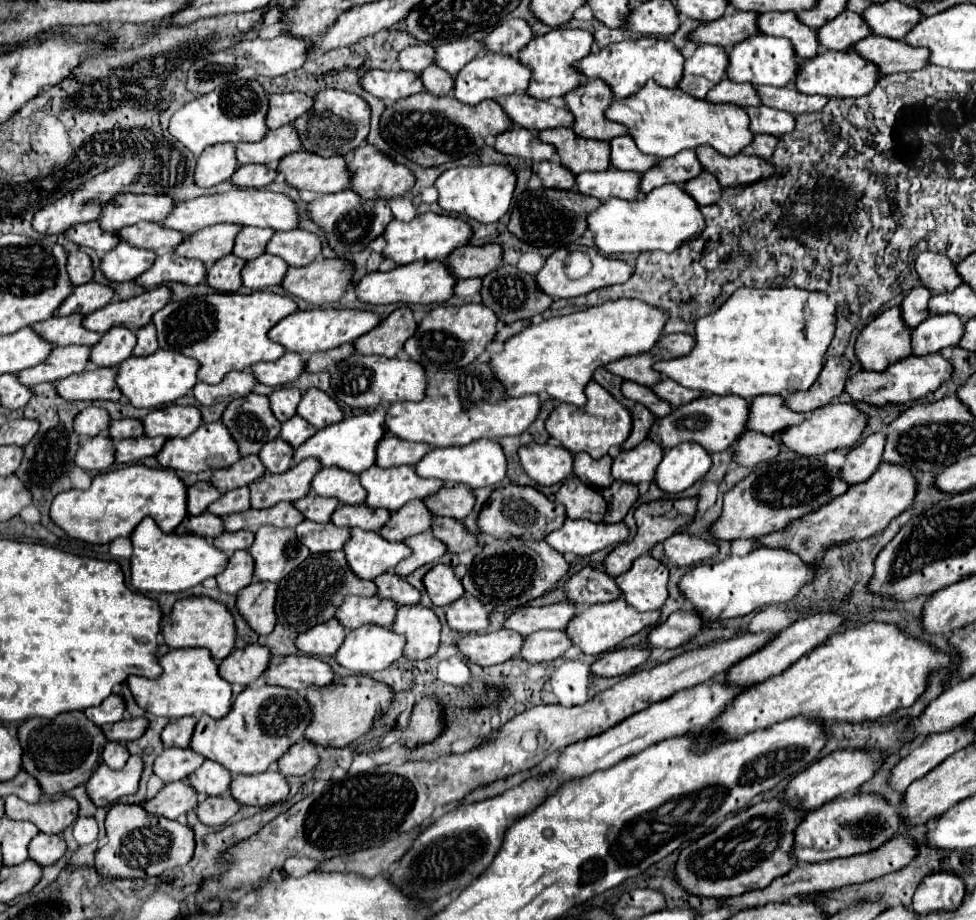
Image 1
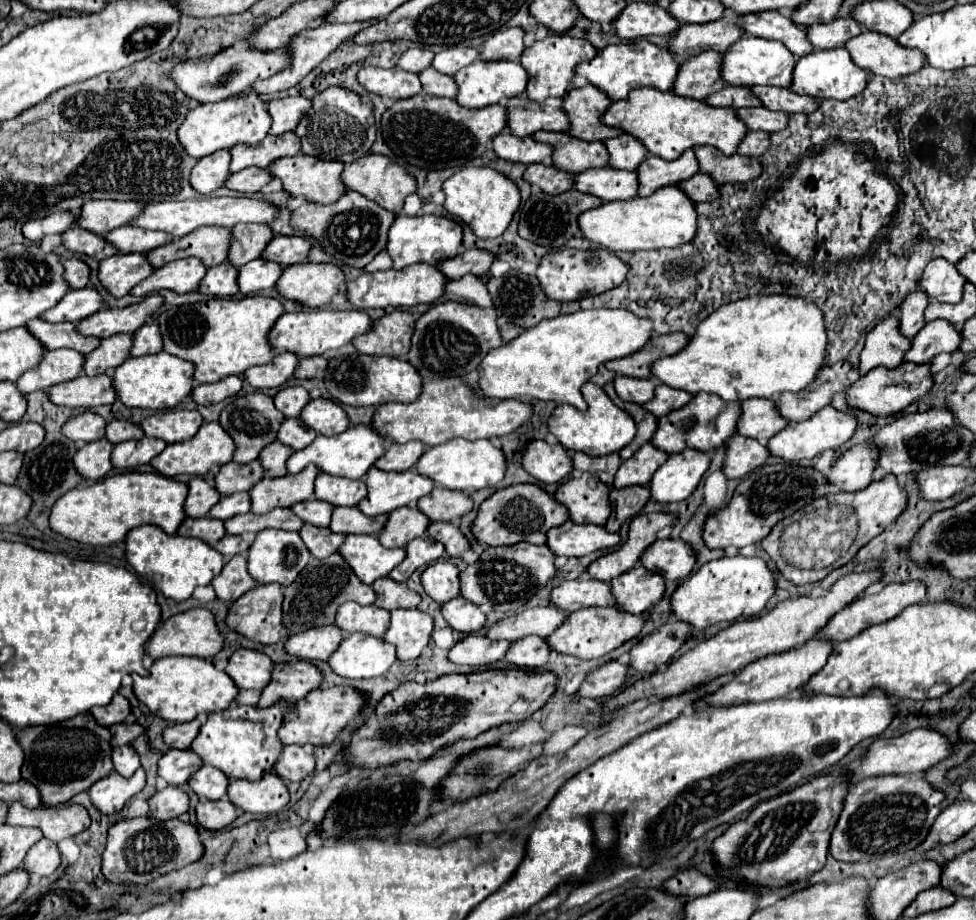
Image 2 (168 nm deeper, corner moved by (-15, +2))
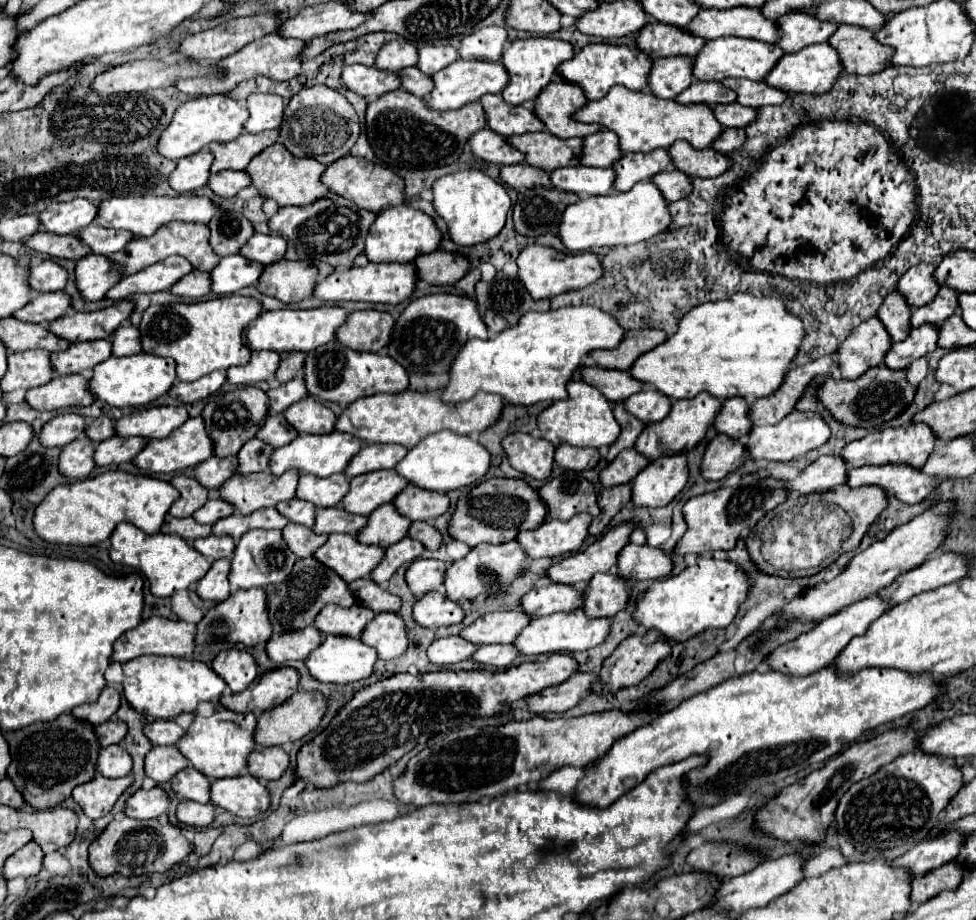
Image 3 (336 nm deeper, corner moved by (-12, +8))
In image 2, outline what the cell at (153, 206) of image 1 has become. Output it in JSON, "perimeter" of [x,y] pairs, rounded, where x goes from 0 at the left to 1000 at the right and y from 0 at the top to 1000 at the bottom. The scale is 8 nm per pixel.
{"perimeter":[[[94,217],[84,224],[78,246],[98,254],[109,254],[111,250],[133,243],[143,235],[148,224],[150,222],[139,217]]]}

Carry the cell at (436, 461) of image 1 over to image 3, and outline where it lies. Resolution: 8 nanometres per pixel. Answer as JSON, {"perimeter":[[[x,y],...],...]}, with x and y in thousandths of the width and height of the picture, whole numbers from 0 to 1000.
{"perimeter":[[[452,467],[442,474],[435,474],[427,485],[423,485],[417,491],[417,496],[405,507],[405,513],[427,530],[456,537],[460,533],[493,524],[501,511],[501,504],[503,504],[501,491],[487,476]]]}

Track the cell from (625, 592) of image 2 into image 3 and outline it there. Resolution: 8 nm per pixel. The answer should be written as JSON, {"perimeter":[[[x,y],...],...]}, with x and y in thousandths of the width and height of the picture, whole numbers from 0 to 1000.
{"perimeter":[[[620,622],[620,624],[612,624],[603,630],[603,637],[599,635],[597,639],[597,665],[601,672],[626,672],[630,670],[634,663],[640,661],[640,654],[644,650],[644,639],[638,637],[638,630],[630,624],[630,622]]]}

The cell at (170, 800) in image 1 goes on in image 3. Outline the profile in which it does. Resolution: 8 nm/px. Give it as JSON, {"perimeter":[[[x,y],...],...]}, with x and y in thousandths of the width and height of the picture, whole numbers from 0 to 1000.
{"perimeter":[[[159,854],[155,859],[140,859],[138,863],[134,863],[128,872],[126,885],[138,891],[153,891],[171,885],[171,878],[173,878],[171,863],[163,854]]]}

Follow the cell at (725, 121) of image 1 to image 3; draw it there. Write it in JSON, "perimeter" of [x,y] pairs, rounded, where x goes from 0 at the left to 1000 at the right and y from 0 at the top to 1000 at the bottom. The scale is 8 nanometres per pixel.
{"perimeter":[[[628,93],[620,107],[601,111],[587,124],[591,133],[612,133],[634,148],[636,165],[667,165],[669,161],[685,161],[692,152],[702,152],[710,161],[726,161],[739,146],[739,135],[724,113],[694,113],[692,109],[677,109],[661,100],[649,100]]]}

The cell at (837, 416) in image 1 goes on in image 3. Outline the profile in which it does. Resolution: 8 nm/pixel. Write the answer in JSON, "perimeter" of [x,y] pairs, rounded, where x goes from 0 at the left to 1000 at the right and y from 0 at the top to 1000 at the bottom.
{"perimeter":[[[810,448],[804,452],[800,459],[788,463],[788,461],[774,461],[767,470],[767,478],[763,483],[765,491],[774,500],[796,500],[796,502],[806,502],[819,496],[825,496],[827,491],[839,487],[849,478],[849,463],[845,457],[835,450],[835,448]]]}

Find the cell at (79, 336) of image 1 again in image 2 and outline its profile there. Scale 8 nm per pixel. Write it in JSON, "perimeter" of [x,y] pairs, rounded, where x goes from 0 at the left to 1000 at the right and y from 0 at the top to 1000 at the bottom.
{"perimeter":[[[35,346],[33,350],[29,350],[29,359],[33,359],[37,363],[37,367],[41,367],[45,372],[45,376],[49,376],[49,380],[57,380],[57,378],[74,378],[82,385],[92,385],[94,380],[98,380],[98,376],[102,376],[102,367],[98,365],[86,365],[78,359],[78,352],[74,350],[47,350],[43,346]]]}

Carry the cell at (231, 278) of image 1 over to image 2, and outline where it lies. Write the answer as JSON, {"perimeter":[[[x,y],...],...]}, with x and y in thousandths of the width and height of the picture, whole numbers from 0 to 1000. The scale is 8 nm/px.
{"perimeter":[[[230,285],[225,289],[213,291],[211,300],[205,307],[205,317],[217,320],[223,324],[234,324],[244,320],[244,291],[238,285]]]}

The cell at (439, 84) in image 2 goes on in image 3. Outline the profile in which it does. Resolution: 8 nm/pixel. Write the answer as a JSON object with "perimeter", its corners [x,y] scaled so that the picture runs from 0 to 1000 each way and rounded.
{"perimeter":[[[421,72],[421,74],[413,74],[407,78],[409,87],[411,87],[411,98],[415,96],[419,102],[435,107],[440,102],[440,96],[444,96],[444,89],[440,83],[435,83],[429,74]]]}

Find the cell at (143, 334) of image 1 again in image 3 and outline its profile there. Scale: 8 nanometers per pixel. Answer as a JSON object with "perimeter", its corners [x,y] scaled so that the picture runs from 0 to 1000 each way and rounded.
{"perimeter":[[[134,350],[124,352],[114,363],[114,374],[116,374],[116,387],[134,387],[134,385],[144,383],[144,376],[142,376],[142,357],[136,354]]]}

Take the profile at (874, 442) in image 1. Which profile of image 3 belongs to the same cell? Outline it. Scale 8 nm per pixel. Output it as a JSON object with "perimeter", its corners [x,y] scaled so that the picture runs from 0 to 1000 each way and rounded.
{"perimeter":[[[839,496],[835,502],[831,502],[827,509],[821,511],[821,515],[815,522],[804,524],[804,533],[817,535],[817,537],[835,537],[835,535],[847,535],[849,530],[856,530],[862,526],[862,517],[866,517],[866,500],[862,496]]]}

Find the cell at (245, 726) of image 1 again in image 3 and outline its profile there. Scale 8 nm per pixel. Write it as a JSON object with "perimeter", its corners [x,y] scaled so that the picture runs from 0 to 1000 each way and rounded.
{"perimeter":[[[224,772],[218,778],[200,778],[198,787],[190,796],[190,800],[181,807],[181,815],[196,828],[212,846],[233,846],[233,843],[249,843],[251,822],[261,813],[259,791],[263,787],[261,776],[241,776],[235,772]]]}

